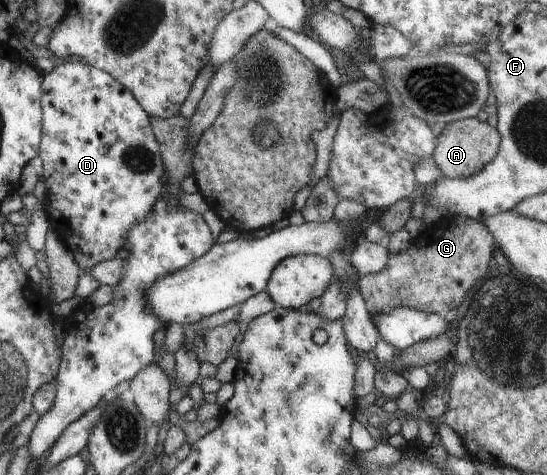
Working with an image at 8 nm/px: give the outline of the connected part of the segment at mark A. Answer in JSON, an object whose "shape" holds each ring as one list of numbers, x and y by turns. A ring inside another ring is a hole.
{"shape":[[467,118,444,125,444,129,436,138,436,147,431,164,439,169,442,178,466,179,476,175,496,156,501,141,499,132,486,122,476,118]]}

